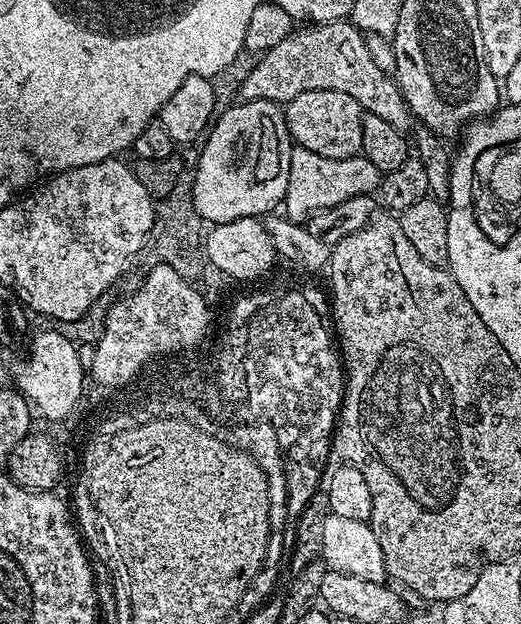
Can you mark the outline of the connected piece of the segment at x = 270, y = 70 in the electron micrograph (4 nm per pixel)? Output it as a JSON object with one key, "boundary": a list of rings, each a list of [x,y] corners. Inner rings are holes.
{"boundary":[[[346,19],[300,27],[260,55],[260,61],[241,84],[240,97],[244,101],[265,100],[286,104],[300,93],[311,90],[339,90],[359,102],[364,113],[381,117],[383,122],[406,133],[413,126],[412,112],[396,79],[379,66],[364,39],[364,33]]]}

